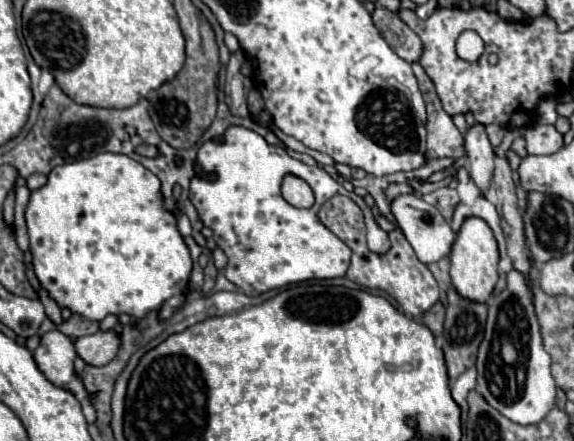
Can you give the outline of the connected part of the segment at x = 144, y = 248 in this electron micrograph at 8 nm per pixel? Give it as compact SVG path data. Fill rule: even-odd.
M105 151L55 167L47 175L47 183L31 191L25 221L31 243L29 251L41 287L61 309L69 309L89 321L103 321L107 315L119 317L123 313L145 319L189 283L193 259L177 229L175 213L163 207L159 177L123 153Z

